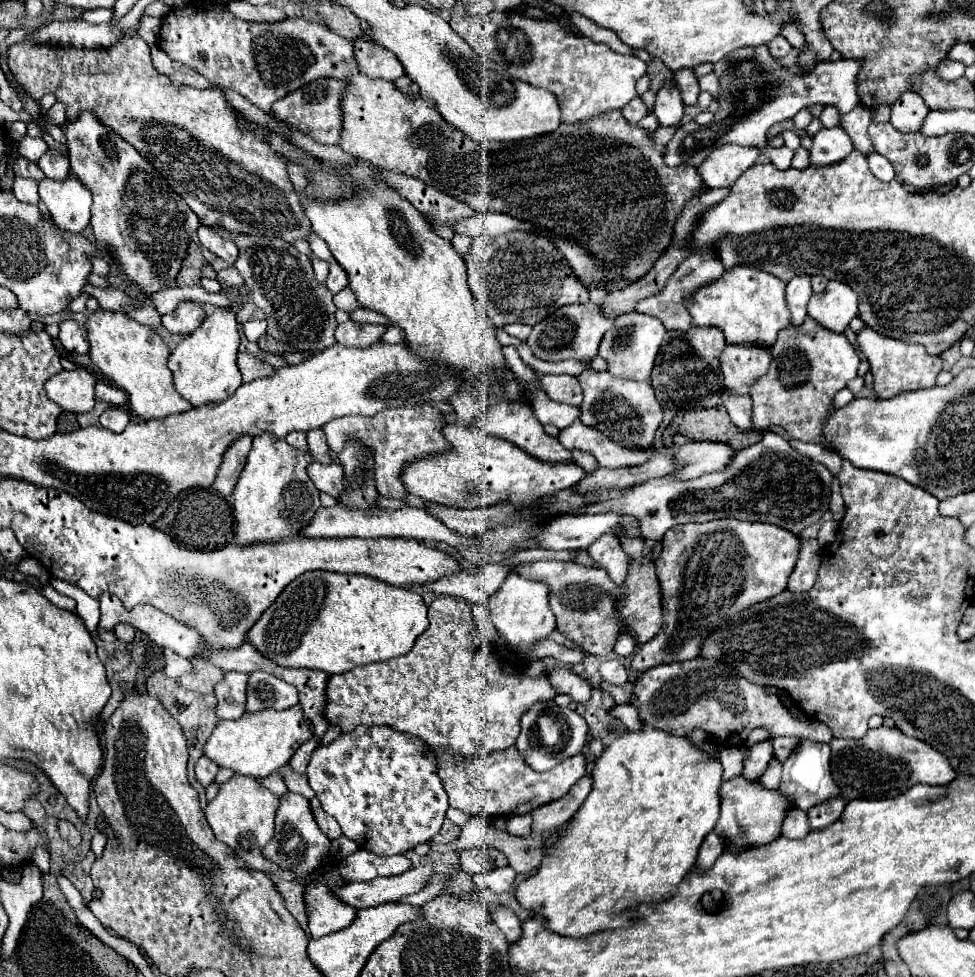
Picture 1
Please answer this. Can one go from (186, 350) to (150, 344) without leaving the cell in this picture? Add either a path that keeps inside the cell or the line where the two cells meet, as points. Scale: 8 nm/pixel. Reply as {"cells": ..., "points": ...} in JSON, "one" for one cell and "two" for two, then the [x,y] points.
{"cells":"two","points":[[171,352],[169,353],[167,367],[172,373],[174,388],[193,407]]}

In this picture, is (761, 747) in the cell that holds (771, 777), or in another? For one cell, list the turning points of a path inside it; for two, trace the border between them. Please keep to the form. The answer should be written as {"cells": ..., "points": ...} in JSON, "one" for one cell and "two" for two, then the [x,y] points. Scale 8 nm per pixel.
{"cells":"two","points":[[757,781],[762,777],[762,774],[764,774],[765,769],[768,767],[768,764],[770,763],[770,760],[772,760],[773,757]]}

